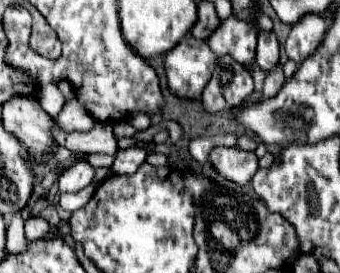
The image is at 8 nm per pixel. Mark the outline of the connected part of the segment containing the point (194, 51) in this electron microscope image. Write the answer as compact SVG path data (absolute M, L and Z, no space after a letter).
M186 36L164 56L170 90L180 98L200 98L214 68L216 54L210 52L206 40Z

